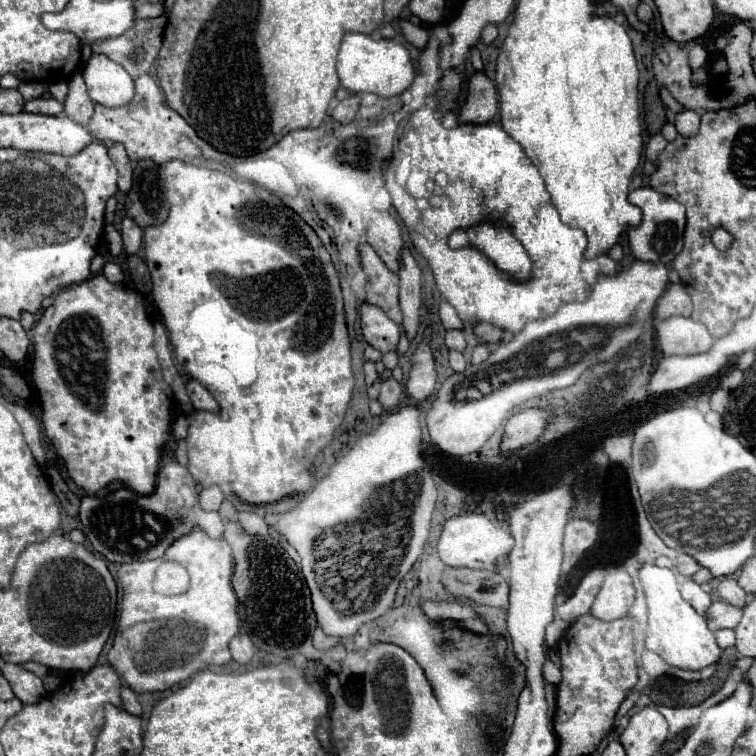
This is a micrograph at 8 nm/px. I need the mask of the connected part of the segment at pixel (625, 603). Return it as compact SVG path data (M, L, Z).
M611 572L607 574L591 606L591 616L605 622L625 618L633 600L635 600L635 588L631 576L627 572Z

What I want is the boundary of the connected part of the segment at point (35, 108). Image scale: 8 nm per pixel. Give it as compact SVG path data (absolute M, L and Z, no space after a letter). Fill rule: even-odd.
M35 98L25 102L25 112L35 112L35 114L49 114L49 116L59 116L63 112L63 104L57 98Z

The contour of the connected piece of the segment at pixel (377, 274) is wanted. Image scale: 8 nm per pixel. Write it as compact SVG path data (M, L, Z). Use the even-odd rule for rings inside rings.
M363 242L359 244L359 258L361 266L367 274L367 300L383 308L383 312L397 324L401 324L401 310L399 310L399 278L391 272L383 260L373 252L373 248Z

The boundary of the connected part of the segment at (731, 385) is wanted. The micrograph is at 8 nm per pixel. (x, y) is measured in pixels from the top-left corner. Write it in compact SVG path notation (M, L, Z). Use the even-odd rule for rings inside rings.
M733 370L733 372L729 372L729 374L721 380L721 388L723 388L723 390L735 390L735 388L741 384L741 380L743 380L743 372L741 372L741 370Z

